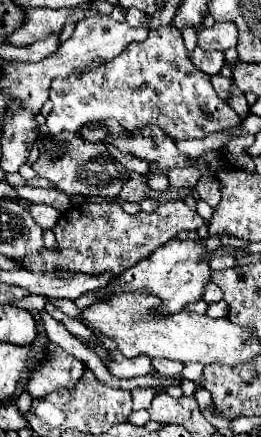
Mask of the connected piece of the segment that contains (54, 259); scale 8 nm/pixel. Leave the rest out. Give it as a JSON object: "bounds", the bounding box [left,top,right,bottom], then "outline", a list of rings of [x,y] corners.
{"bounds":[18,199,206,277],"outline":[[[182,199],[168,201],[156,207],[152,213],[138,211],[136,215],[128,215],[116,203],[80,203],[62,213],[56,221],[52,229],[58,243],[56,249],[40,249],[36,255],[32,253],[18,261],[18,265],[44,275],[58,271],[100,275],[108,271],[118,277],[122,271],[150,257],[158,247],[174,239],[180,231],[194,231],[202,225],[206,225],[206,219],[202,219],[198,211],[190,209]]]}

